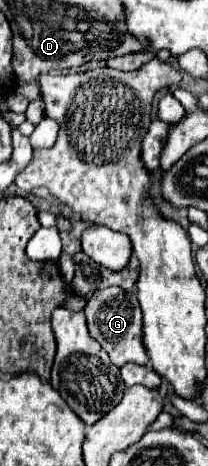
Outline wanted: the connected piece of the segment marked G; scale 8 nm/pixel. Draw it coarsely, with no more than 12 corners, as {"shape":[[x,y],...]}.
{"shape":[[119,287],[85,305],[111,363],[147,365],[143,317]]}

